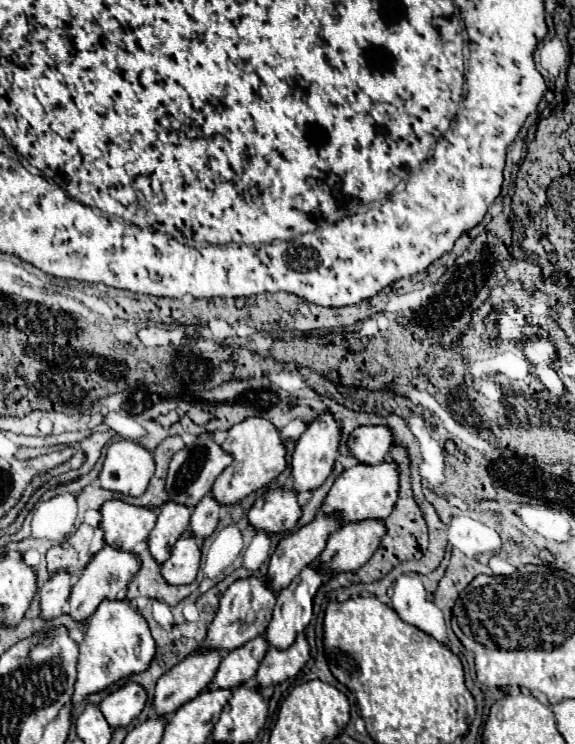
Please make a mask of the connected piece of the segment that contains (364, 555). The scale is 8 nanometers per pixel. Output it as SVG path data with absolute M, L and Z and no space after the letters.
M364 518L360 522L344 522L330 534L320 562L332 572L348 572L360 568L380 546L386 534L386 524L380 518Z

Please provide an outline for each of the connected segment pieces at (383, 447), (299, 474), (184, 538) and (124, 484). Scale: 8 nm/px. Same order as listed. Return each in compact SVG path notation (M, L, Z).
M360 426L348 438L348 446L352 456L364 464L378 464L382 462L394 444L392 430L388 426Z
M322 412L310 426L308 430L300 436L296 450L292 454L292 476L294 476L294 490L304 492L304 490L314 490L324 484L324 480L330 476L334 468L334 460L338 456L338 444L340 444L340 434L342 428L338 420L334 418L332 412Z
M188 532L178 538L170 558L162 564L162 576L170 584L190 584L200 568L200 546Z
M118 440L108 446L100 472L100 486L128 496L144 494L154 474L154 452L134 440Z

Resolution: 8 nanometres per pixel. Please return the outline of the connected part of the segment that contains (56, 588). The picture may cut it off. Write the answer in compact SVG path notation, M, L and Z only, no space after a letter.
M56 570L40 590L42 618L48 620L60 616L70 598L70 590L72 590L72 574L68 570Z

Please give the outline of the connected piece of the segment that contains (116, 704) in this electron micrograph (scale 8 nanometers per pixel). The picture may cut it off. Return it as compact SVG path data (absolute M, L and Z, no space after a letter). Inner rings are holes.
M130 680L124 686L120 686L116 692L108 694L102 700L100 708L108 724L120 728L120 726L128 726L134 718L138 718L138 714L144 710L146 698L148 698L146 690L138 682Z

